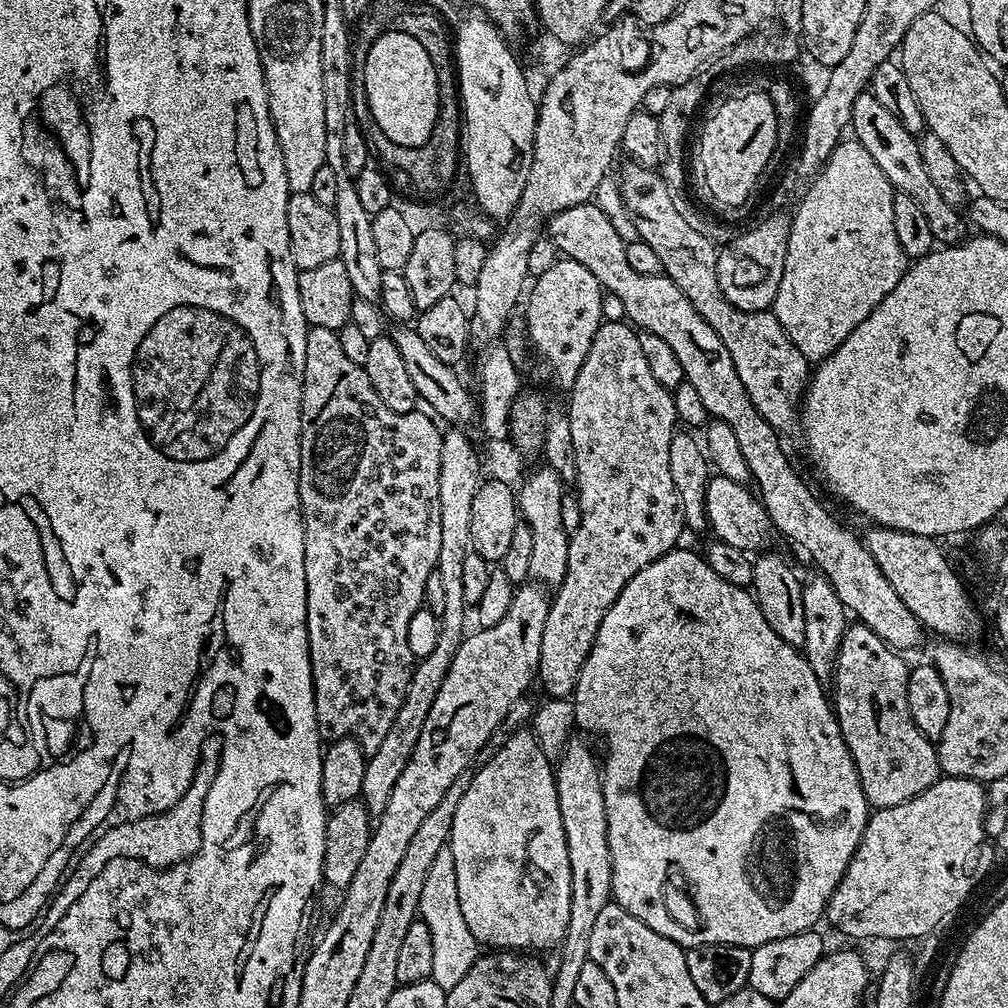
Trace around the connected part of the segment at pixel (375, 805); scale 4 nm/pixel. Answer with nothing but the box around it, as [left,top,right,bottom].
[360,660,442,814]

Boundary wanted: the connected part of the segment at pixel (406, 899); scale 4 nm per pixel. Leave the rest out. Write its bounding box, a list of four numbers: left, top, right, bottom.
[354,814,452,996]

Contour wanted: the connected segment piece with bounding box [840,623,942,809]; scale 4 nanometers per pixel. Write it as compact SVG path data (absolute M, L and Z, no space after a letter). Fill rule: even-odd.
M853 623L847 629L840 652L841 655L844 654L844 672L852 683L850 747L869 805L873 809L889 808L922 794L935 780L940 779L942 769L937 745L917 726L912 717L908 697L909 665L904 665L903 658L874 629L867 628L864 624Z

